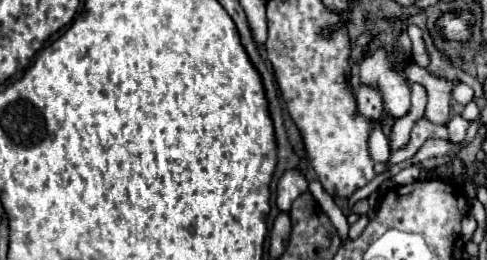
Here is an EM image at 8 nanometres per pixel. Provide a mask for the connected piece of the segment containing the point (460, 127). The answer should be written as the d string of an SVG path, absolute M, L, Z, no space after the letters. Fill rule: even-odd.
M454 114L452 120L448 122L448 136L452 142L462 142L464 136L466 136L466 130L468 130L468 120L464 120L460 114Z

